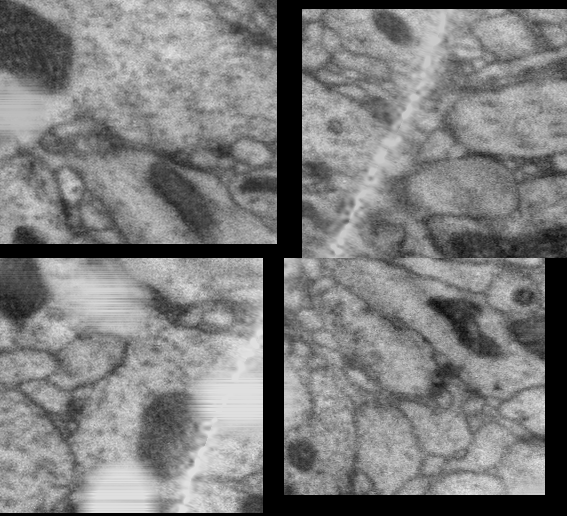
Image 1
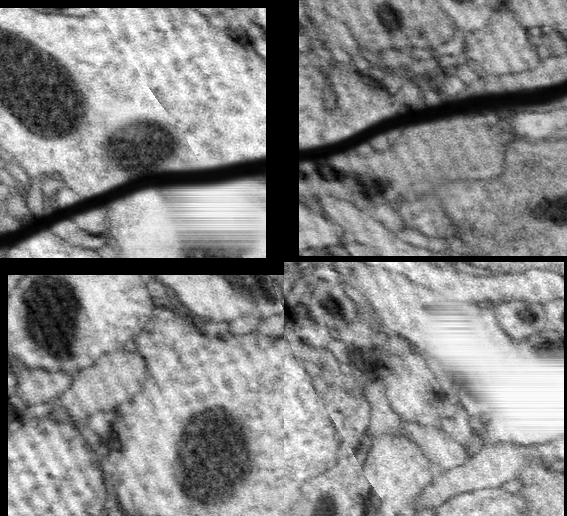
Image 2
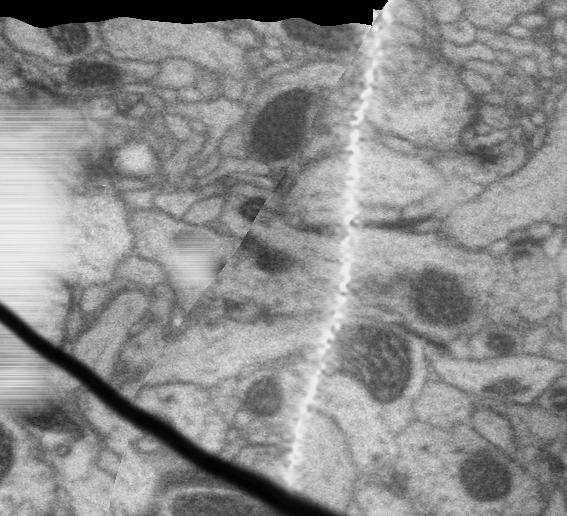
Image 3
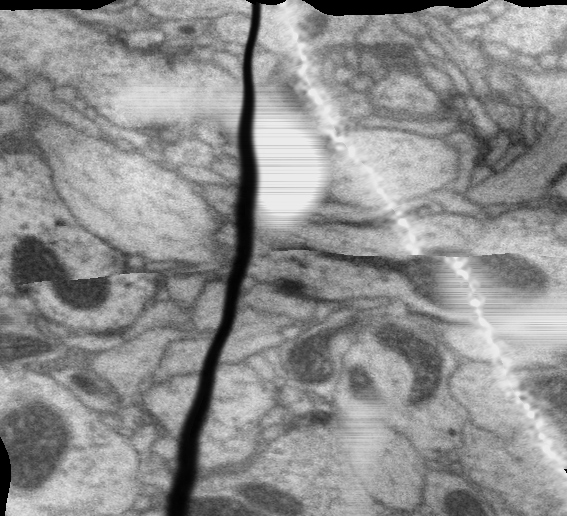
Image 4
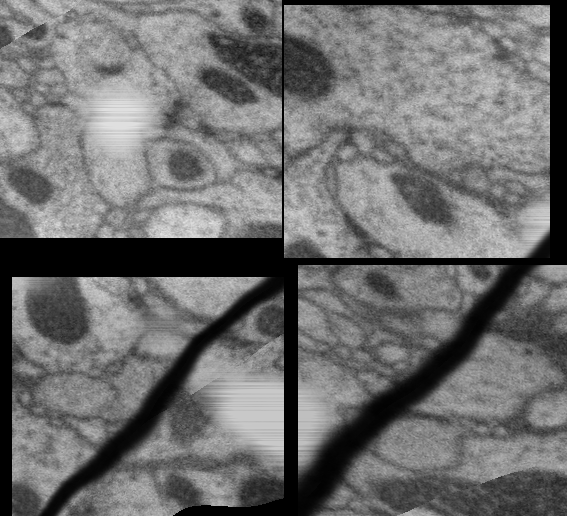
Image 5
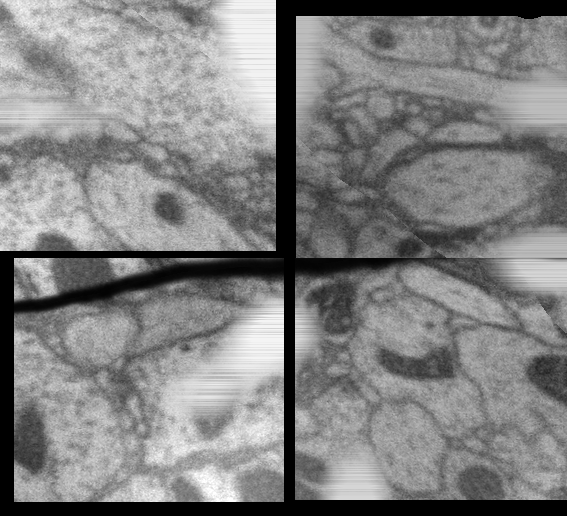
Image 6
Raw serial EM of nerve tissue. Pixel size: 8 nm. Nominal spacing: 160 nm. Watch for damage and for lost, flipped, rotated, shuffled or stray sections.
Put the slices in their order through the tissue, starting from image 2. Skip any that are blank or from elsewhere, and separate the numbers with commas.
2, 1, 5, 6, 4, 3

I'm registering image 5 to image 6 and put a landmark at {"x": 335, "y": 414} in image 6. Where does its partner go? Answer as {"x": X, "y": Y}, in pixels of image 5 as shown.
{"x": 39, "y": 124}

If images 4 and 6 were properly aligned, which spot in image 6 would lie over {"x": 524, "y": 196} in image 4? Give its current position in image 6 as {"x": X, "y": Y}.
{"x": 566, "y": 224}

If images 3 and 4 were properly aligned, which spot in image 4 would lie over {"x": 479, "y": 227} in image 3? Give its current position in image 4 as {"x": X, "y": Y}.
{"x": 474, "y": 214}

